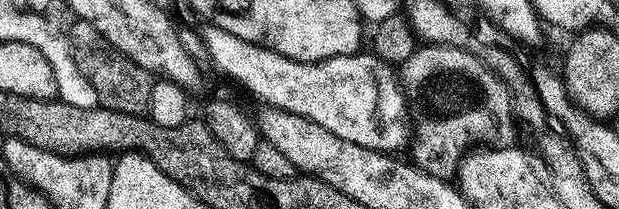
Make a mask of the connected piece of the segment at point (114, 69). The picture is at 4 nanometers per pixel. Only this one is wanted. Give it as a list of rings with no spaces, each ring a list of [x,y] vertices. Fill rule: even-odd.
[[[74,24],[71,28],[70,51],[74,56],[74,66],[86,77],[88,85],[94,89],[97,105],[105,110],[115,110],[116,112],[128,112],[129,114],[145,115],[148,110],[150,93],[153,90],[154,82],[152,75],[136,64],[132,59],[125,56],[123,51],[113,46],[105,40],[90,42],[86,47],[80,43],[86,38],[87,27],[82,24]]]

